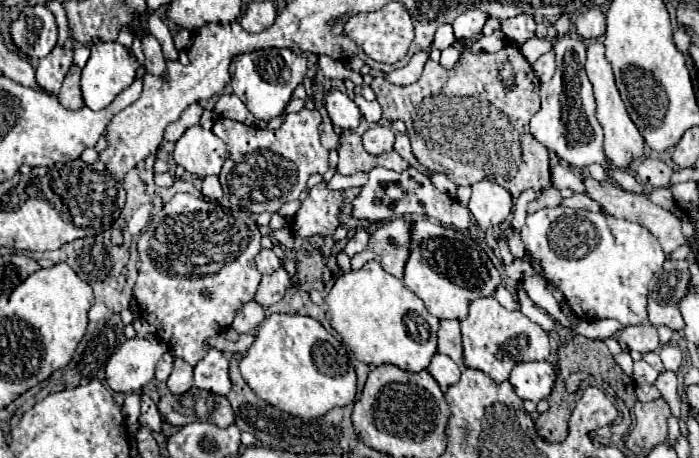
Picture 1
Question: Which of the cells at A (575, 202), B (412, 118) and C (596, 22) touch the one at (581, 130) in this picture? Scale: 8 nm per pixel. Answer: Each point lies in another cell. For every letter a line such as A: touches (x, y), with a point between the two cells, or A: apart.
A: apart
B: touches (531, 118)
C: touches (579, 37)

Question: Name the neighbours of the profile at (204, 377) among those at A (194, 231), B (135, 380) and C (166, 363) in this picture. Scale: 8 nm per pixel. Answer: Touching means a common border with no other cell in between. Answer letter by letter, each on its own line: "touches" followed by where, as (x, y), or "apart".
A: touches (202, 358)
B: apart
C: apart

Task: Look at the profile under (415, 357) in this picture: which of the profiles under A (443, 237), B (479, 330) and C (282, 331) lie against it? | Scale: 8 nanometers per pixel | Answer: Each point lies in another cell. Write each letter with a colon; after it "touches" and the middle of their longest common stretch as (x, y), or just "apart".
A: touches (421, 300)
B: apart
C: touches (344, 345)

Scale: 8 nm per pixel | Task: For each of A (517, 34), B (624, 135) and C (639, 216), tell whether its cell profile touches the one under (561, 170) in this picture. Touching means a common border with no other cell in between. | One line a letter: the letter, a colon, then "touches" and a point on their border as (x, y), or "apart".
A: apart
B: apart
C: touches (583, 183)

